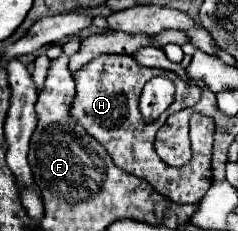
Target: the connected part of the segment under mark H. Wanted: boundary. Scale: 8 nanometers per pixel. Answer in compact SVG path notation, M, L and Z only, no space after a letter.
M104 54L94 58L90 64L80 68L74 74L76 80L76 94L70 104L70 116L84 126L84 130L98 140L108 154L112 156L114 164L118 168L124 168L124 172L134 174L138 178L144 178L148 184L154 186L156 192L170 198L176 204L198 204L202 196L212 186L212 170L210 170L210 158L212 158L212 142L214 142L214 120L202 114L190 116L190 142L192 142L192 160L182 168L172 168L160 160L160 156L154 150L154 136L158 128L166 122L166 118L178 110L190 108L200 100L200 90L194 86L184 86L184 82L176 82L176 98L170 104L170 108L156 120L156 122L144 122L138 102L140 92L144 84L160 74L168 74L170 70L164 68L144 68L140 66L132 56L126 54Z

